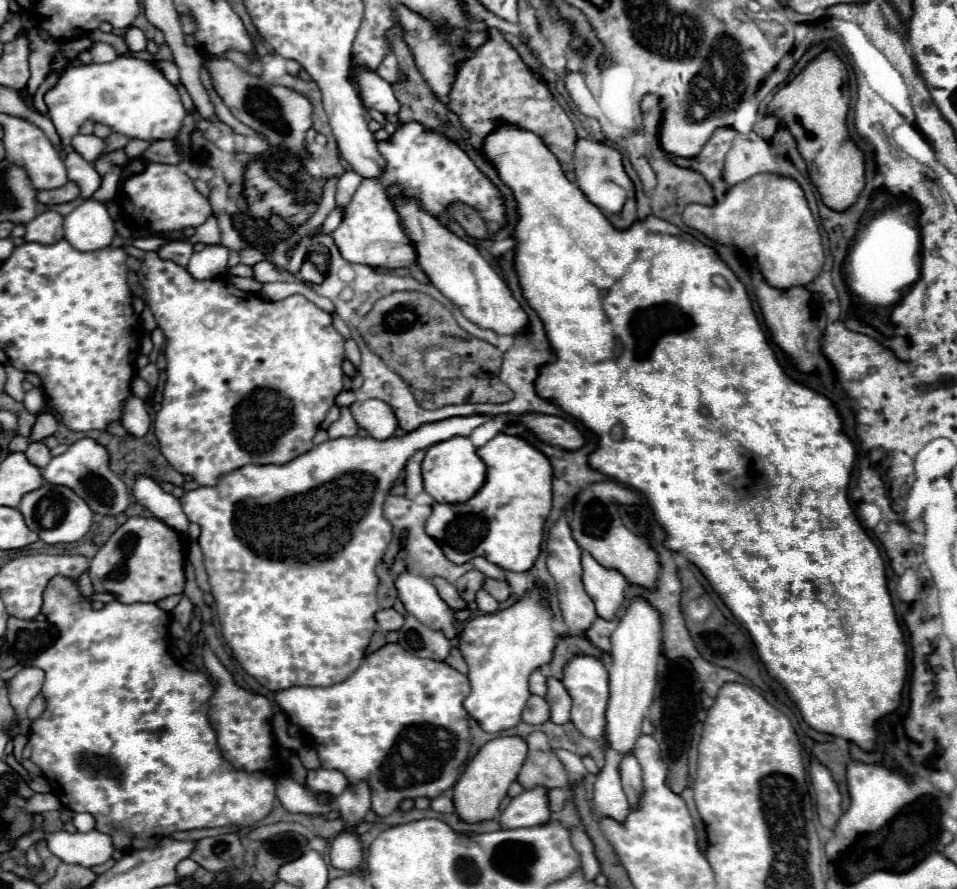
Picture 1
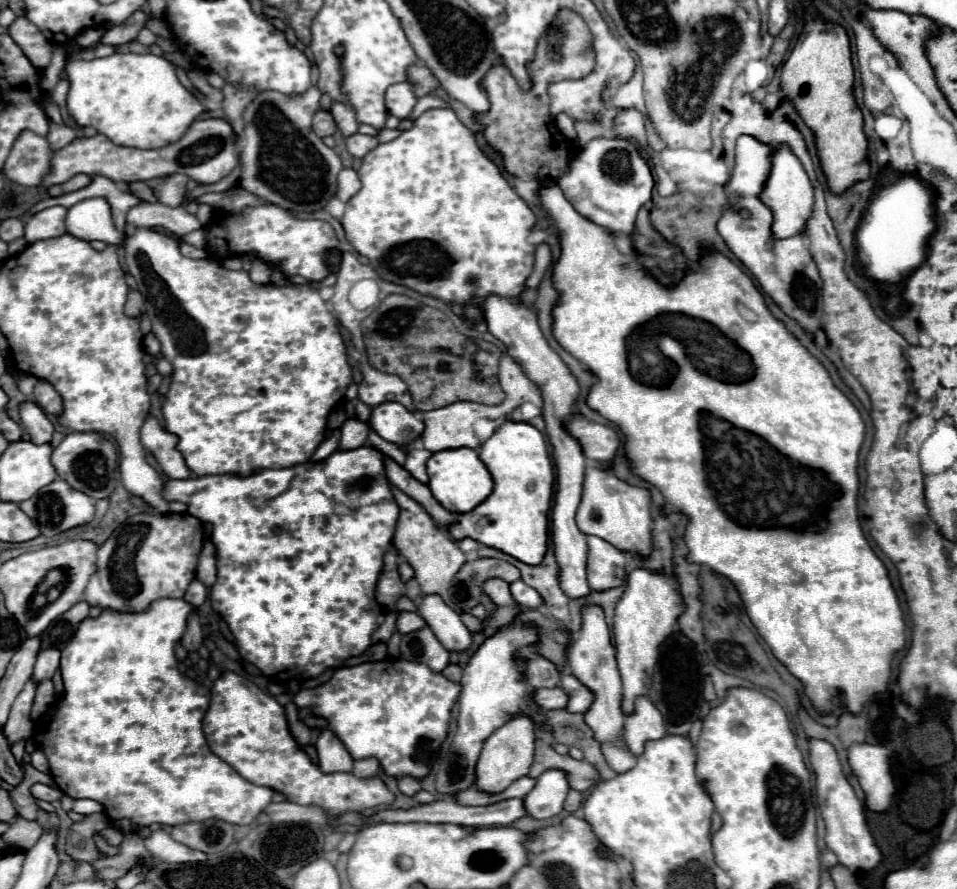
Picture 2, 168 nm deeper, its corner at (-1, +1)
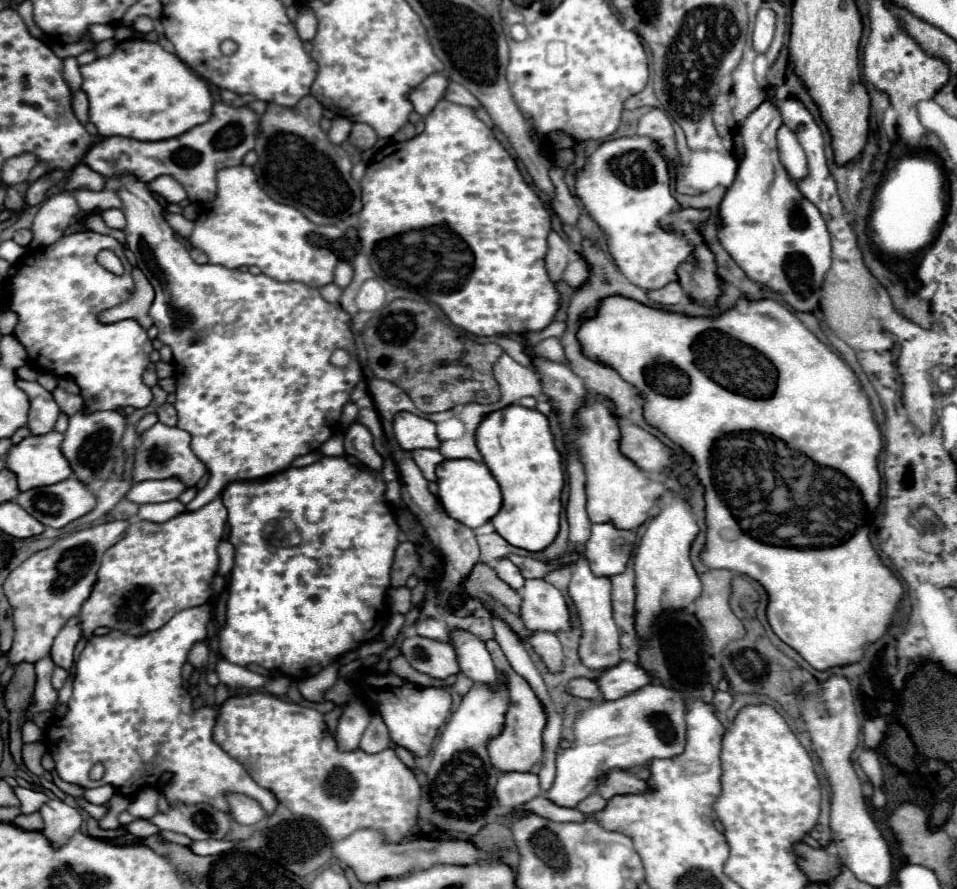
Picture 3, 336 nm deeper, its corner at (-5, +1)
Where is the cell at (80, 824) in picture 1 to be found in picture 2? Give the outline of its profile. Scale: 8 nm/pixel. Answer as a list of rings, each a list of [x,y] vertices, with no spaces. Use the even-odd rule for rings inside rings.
[[[76,799],[74,801],[74,811],[82,813],[82,815],[92,815],[92,813],[104,811],[104,807],[94,799]]]

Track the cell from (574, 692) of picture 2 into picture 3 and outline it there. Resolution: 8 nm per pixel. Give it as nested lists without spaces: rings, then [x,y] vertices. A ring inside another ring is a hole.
[[[622,661],[620,665],[598,675],[594,681],[596,685],[600,685],[602,699],[612,701],[612,699],[620,699],[624,695],[630,695],[642,689],[644,685],[650,683],[650,677],[638,663]]]

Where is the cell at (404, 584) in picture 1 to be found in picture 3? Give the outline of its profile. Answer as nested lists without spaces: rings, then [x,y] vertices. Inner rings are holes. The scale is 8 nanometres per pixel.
[[[452,629],[450,637],[452,637],[452,647],[456,649],[460,671],[468,675],[474,683],[496,685],[498,673],[484,643],[476,635],[464,629]]]

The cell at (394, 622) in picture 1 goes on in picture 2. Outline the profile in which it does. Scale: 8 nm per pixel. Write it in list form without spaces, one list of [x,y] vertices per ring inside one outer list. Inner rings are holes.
[[[400,613],[400,617],[398,617],[398,631],[404,635],[404,633],[414,633],[414,631],[418,631],[418,629],[422,629],[422,627],[426,627],[426,621],[418,615],[418,613]]]

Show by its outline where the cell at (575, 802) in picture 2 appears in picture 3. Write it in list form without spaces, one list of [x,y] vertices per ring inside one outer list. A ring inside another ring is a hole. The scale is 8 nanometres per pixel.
[[[592,793],[592,797],[586,797],[584,801],[580,801],[580,805],[576,805],[576,809],[592,815],[592,813],[604,809],[604,805],[606,805],[606,799],[602,799],[598,793]]]

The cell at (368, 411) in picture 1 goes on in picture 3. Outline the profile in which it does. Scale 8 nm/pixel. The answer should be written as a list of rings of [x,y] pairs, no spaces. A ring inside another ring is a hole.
[[[396,413],[392,421],[392,437],[396,445],[404,451],[414,449],[436,449],[440,445],[440,439],[436,435],[436,425],[426,419],[418,417],[414,413]]]

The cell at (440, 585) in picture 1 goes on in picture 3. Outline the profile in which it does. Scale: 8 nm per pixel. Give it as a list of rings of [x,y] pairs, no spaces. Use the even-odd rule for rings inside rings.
[[[494,639],[484,641],[488,653],[494,659],[494,665],[498,669],[498,673],[502,673],[502,677],[508,681],[508,697],[510,697],[510,705],[506,711],[506,719],[504,719],[504,727],[500,731],[500,735],[492,737],[488,743],[488,755],[492,765],[502,771],[502,773],[514,773],[514,771],[530,771],[530,767],[534,763],[538,763],[542,759],[542,729],[546,725],[546,715],[544,709],[538,701],[538,697],[534,695],[534,691],[528,687],[528,683],[510,669],[500,645],[496,645]]]

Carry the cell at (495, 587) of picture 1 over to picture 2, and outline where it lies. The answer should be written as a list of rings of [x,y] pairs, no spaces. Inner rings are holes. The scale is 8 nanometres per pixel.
[[[514,581],[514,583],[510,585],[510,589],[512,589],[512,595],[514,595],[516,603],[522,605],[522,607],[538,609],[538,607],[544,605],[544,599],[540,597],[540,593],[538,593],[536,589],[528,587],[524,581]]]

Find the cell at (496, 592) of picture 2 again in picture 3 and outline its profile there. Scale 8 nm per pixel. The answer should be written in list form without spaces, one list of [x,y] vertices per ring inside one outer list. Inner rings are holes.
[[[500,559],[498,563],[496,563],[496,575],[504,581],[504,583],[508,583],[512,589],[520,589],[522,585],[524,585],[524,577],[520,575],[520,571],[518,571],[518,567],[512,563],[512,561],[508,561],[508,559]]]

